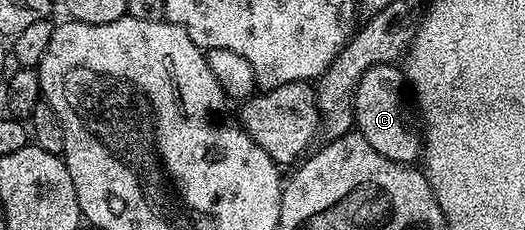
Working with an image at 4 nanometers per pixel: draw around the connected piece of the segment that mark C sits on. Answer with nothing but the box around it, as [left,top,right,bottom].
[354,63,424,165]

